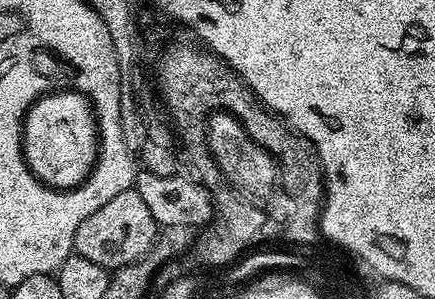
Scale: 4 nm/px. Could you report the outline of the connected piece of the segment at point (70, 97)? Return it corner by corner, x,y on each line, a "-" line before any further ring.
64,83
60,90
55,87
38,88
36,94
25,104
24,110
24,122
18,120
18,146
22,146
26,152
22,160
36,168
34,172
42,176
45,186
73,190
86,184
86,180
90,180
90,176
95,174
99,167
104,139
103,131
98,124
98,108
82,92
82,88
75,86
75,83

